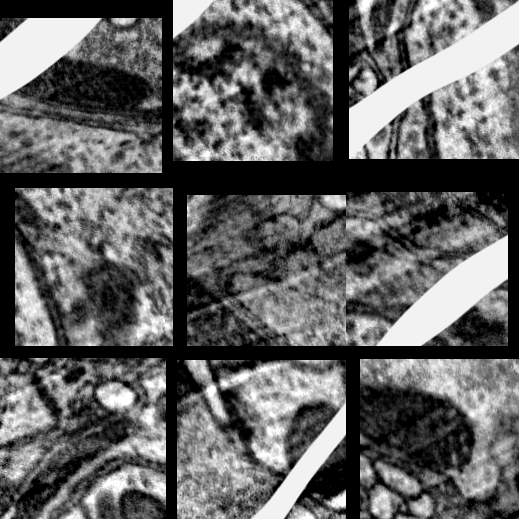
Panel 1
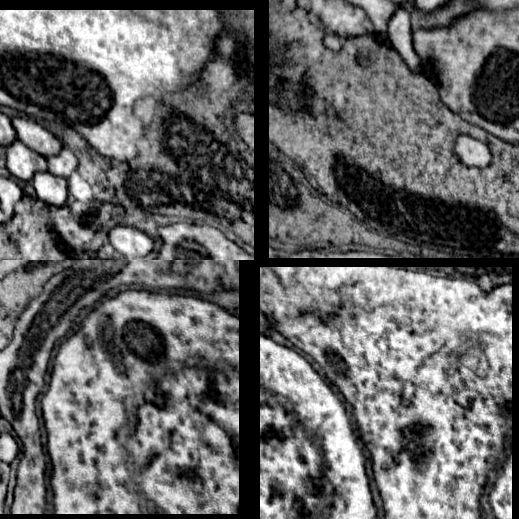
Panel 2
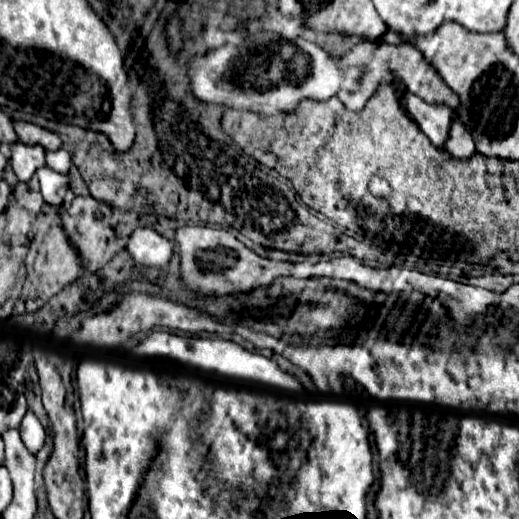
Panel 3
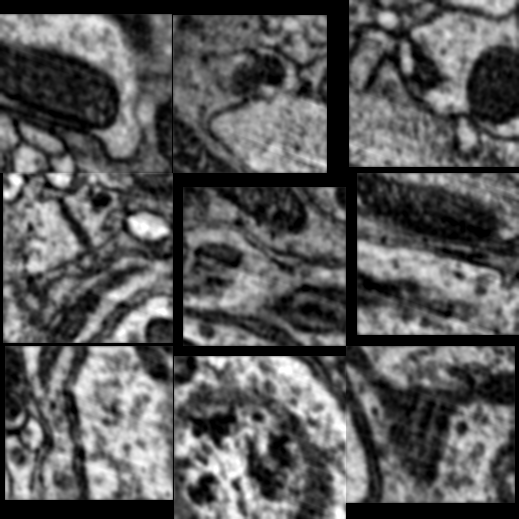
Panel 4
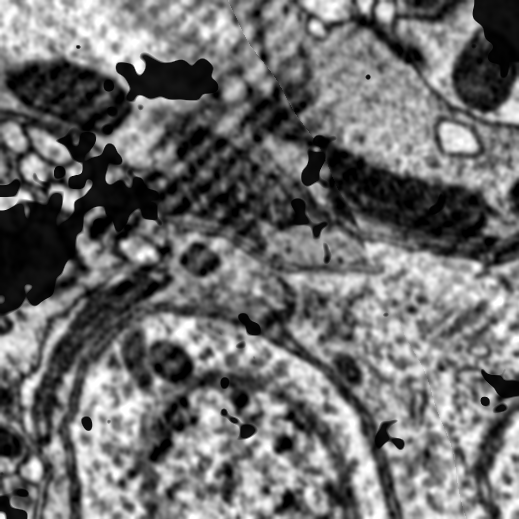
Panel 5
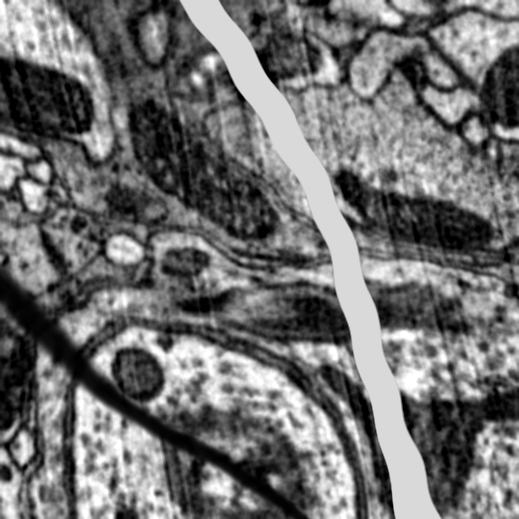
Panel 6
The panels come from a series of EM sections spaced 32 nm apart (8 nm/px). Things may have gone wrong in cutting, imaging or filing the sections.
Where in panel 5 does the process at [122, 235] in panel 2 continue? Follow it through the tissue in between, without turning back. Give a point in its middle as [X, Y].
[137, 249]

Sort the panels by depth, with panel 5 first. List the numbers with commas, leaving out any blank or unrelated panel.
5, 2, 1, 4, 6, 3

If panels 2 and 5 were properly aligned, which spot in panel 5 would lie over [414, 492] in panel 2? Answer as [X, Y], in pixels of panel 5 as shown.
[429, 502]

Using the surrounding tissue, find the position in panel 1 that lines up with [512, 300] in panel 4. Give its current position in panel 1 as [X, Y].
[150, 164]

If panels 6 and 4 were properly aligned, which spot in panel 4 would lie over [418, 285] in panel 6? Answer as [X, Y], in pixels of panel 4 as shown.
[418, 273]

